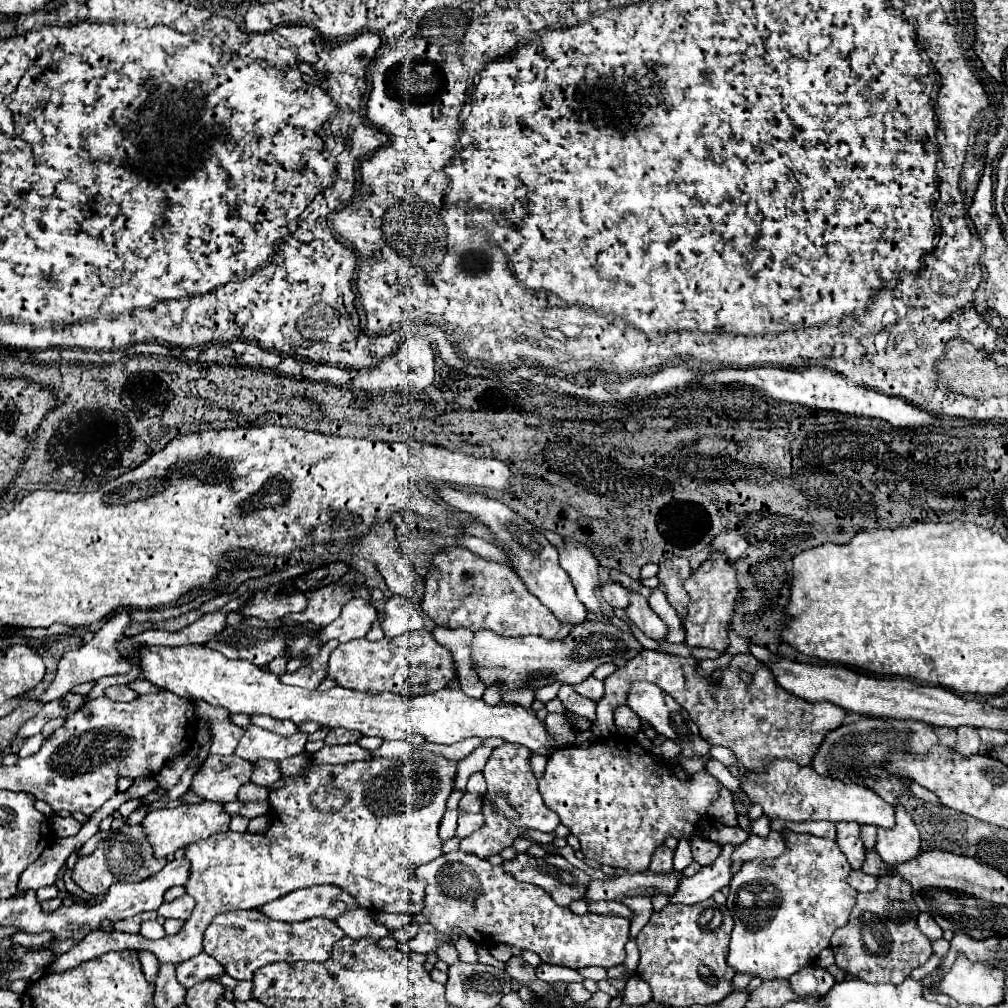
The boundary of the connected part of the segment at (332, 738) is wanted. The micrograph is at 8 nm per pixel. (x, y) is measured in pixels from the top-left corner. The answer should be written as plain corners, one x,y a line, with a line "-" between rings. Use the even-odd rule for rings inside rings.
333,728
333,730
329,730
329,734
327,734
327,738
323,740
325,744
353,744
353,742
357,742
361,738
361,734
359,732
349,732
347,728

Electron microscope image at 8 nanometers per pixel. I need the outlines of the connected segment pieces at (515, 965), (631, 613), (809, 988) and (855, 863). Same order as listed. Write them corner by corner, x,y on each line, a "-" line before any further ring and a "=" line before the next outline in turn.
511,956
511,958
505,962
505,972
507,972
511,978
515,978
517,982
521,982
521,984
537,978
537,976
535,976
535,968
529,966
521,956
=
631,592
631,598
629,598
629,608
625,608
625,614
653,640
657,642
663,642
665,636
667,636
667,626
665,622
651,610
649,602
639,594
639,592
=
807,966
793,974
789,982
799,996
825,996
835,986
835,978
821,966
=
837,822
837,844
847,856
851,868
861,868
865,860
865,846
859,838
859,824
855,822

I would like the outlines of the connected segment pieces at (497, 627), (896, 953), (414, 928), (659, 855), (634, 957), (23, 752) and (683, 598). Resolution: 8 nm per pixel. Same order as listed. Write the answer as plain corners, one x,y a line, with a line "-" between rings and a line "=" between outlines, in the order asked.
449,546
439,550
425,576
425,592
421,600
423,612
437,624
449,628
491,630
505,638
537,634
543,638
565,638
573,624
565,624
549,612
533,594
527,592
521,578
505,564
485,560
465,548
=
881,876
875,892
857,894
857,902
853,906
851,920
833,934
831,950
835,952
835,964
839,968
843,968
847,974
859,976
859,978
871,980
871,982
893,982
895,976
899,976
899,974
903,974
903,978
907,978
911,974
911,970
917,966
923,966
933,952
929,938
923,936
917,928
917,916
919,916
919,908
913,902
911,886
905,880
901,880
899,876
=
413,920
413,922
409,922
407,926
403,926
401,930
395,930
393,936
397,938
397,942
409,942
417,932
419,932
419,924
=
661,844
661,848
657,848
657,852
653,852
653,860
649,864
651,872
663,874
663,872
671,872
673,870
673,850
669,850
667,846
=
629,938
629,942
627,942
625,950
627,950
627,958
625,958
623,966
625,966
625,968
629,968
629,972
631,972
631,974
635,974
637,964
639,964
639,950
636,939
=
35,734
35,736
27,738
27,740
23,742
21,750
19,750
19,756
21,756
21,758
25,758
25,756
35,754
35,752
41,748
41,744
43,744
43,734
=
669,558
669,560
661,560
659,562
659,572
657,578
661,580
663,592
669,598
669,604
677,610
679,618
685,618
687,612
687,604
689,604
689,596
683,588
685,576
691,574
691,566
687,558

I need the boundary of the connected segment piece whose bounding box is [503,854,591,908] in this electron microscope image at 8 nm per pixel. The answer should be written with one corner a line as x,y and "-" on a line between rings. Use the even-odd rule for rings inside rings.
519,854
515,860
503,862
503,868
519,882
541,886
551,894
553,900
557,900
559,906
565,908
575,900
583,900
585,888
591,884
591,878
583,870
577,870
565,858
553,854
543,858

